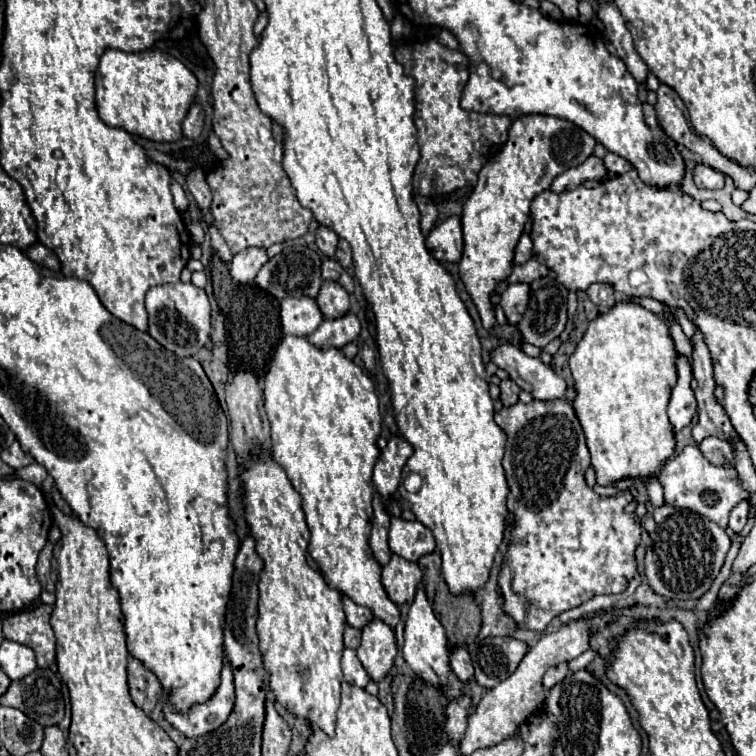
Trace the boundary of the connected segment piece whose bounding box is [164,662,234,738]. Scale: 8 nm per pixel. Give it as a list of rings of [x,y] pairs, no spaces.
[[[226,662],[222,668],[222,684],[206,704],[196,704],[190,708],[190,712],[178,714],[172,708],[172,704],[164,702],[164,716],[186,738],[192,738],[216,730],[220,724],[224,724],[224,720],[228,720],[232,708],[234,708],[234,680],[232,668]]]

